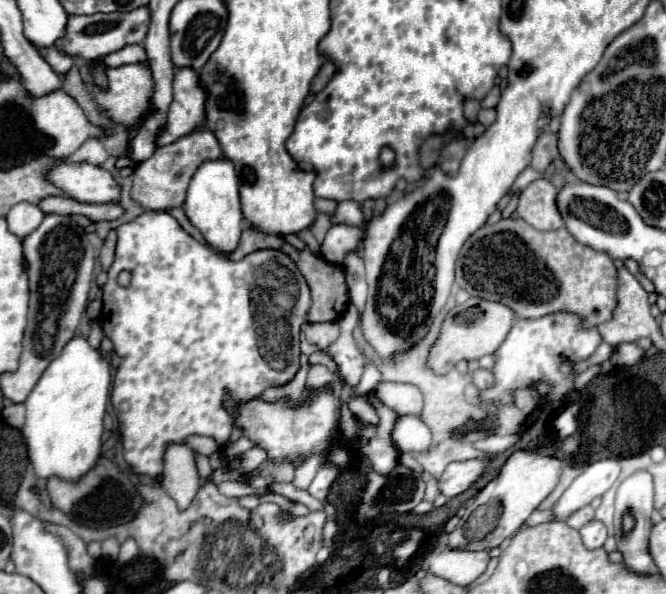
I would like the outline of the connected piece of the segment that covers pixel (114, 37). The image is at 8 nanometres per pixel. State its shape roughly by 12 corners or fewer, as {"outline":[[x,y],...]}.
{"outline":[[148,6],[70,16],[56,48],[84,60],[142,44]]}

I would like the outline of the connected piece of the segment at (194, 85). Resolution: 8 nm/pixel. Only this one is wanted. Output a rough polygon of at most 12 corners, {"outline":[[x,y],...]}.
{"outline":[[190,66],[174,70],[168,120],[156,146],[202,128],[206,90]]}

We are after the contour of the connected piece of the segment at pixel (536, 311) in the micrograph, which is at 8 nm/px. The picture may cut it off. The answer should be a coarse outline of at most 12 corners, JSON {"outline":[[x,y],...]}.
{"outline":[[566,228],[476,230],[456,284],[518,318],[614,316],[618,272]]}

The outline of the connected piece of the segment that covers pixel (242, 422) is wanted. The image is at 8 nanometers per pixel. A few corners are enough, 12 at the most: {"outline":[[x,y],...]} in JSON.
{"outline":[[334,394],[288,408],[258,398],[236,426],[270,460],[324,450]]}

